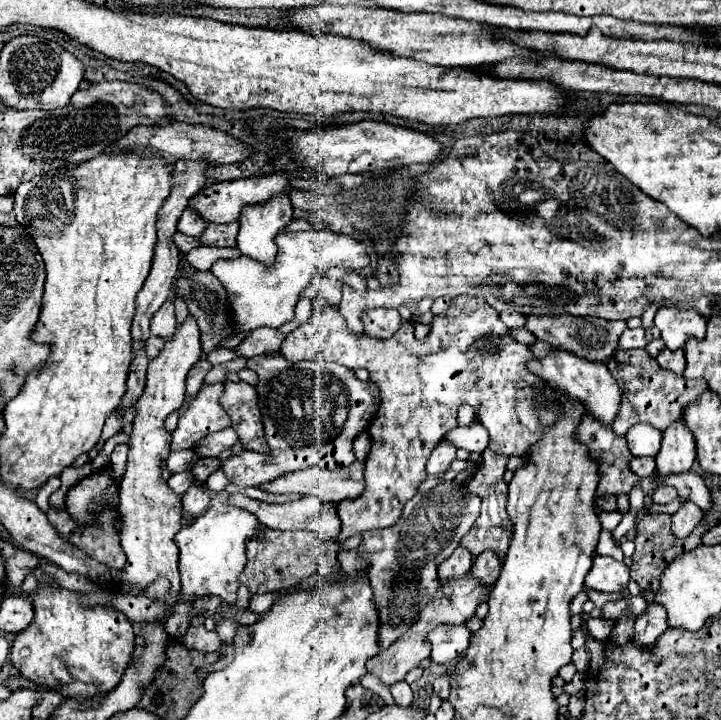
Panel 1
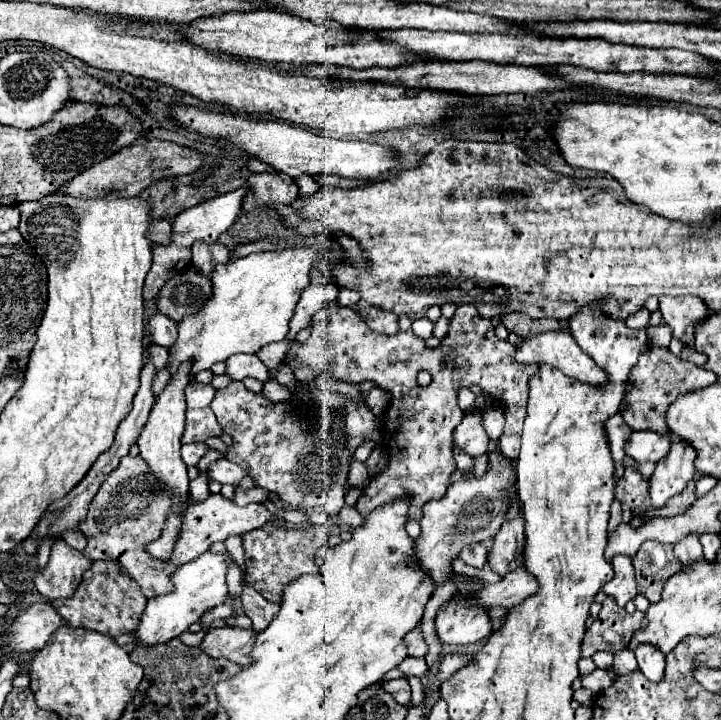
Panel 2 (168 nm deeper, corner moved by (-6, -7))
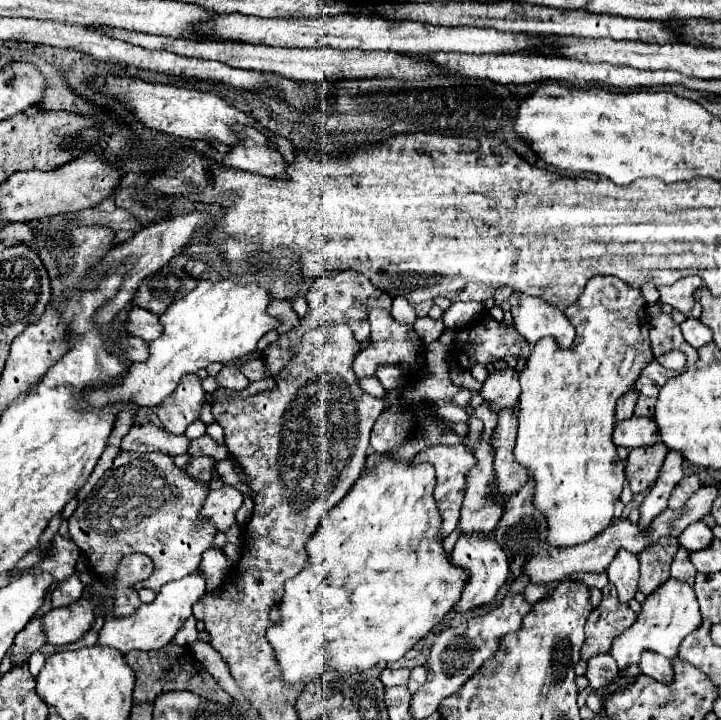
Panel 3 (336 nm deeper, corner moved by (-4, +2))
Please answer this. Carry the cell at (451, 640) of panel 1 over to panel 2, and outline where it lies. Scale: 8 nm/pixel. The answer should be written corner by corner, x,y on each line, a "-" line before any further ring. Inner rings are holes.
446,604
438,610
436,634
446,646
472,646
486,640
490,632
490,616
480,608

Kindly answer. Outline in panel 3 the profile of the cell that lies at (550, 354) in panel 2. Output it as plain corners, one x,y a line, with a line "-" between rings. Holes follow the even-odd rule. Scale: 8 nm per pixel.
520,291
510,295
510,305
514,327
526,337
530,347
534,347
546,335
554,335
560,347
572,347
574,327
558,307

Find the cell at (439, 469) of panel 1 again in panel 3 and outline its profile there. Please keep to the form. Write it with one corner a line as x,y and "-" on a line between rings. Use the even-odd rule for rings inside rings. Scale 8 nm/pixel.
514,367
494,369
490,377
484,381
482,397
484,401
492,403
494,411
502,411
504,407
518,405
518,399
520,399
518,371

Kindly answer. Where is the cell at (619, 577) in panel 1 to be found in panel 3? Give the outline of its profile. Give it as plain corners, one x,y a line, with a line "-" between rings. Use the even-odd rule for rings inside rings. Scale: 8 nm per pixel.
618,551
616,559
610,563
606,569
610,581
618,589
618,597
628,603
636,591
638,591
638,577
640,577
640,567
638,567
638,557
630,551

